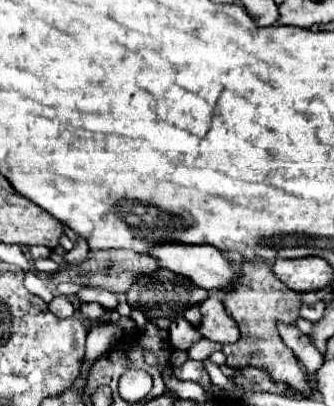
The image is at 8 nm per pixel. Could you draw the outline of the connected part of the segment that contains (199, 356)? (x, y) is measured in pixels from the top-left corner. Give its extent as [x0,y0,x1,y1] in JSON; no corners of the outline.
[187,338,221,360]

